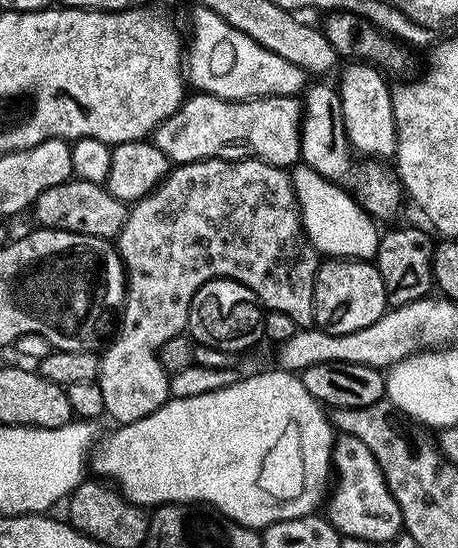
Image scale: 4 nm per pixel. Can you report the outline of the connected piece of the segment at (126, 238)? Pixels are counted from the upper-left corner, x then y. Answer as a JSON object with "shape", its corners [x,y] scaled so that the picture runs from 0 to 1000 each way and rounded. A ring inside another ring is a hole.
{"shape":[[[461,286],[454,294],[384,301],[345,345],[279,381],[279,396],[249,440],[279,496],[279,529],[271,535],[262,609],[229,633],[227,646],[216,646],[207,697],[223,714],[229,755],[245,759],[255,777],[301,772],[301,765],[319,765],[371,730],[371,681],[349,668],[349,635],[358,622],[408,602],[419,542],[450,515],[476,505],[511,507],[559,535],[570,558],[622,571],[648,602],[683,599],[690,589],[686,524],[701,471],[664,429],[638,327],[614,303],[557,290],[487,294]]]}

